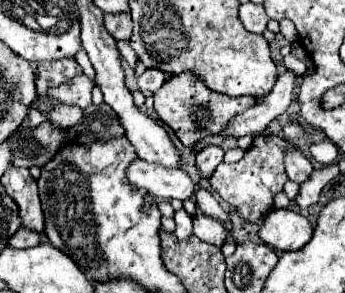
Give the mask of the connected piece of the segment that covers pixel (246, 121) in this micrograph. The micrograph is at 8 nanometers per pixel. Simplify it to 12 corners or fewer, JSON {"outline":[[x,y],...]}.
{"outline":[[280,73],[274,89],[222,127],[222,137],[260,135],[292,103],[298,77]]}

